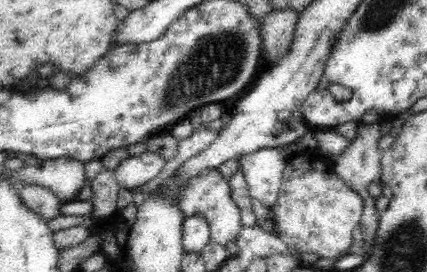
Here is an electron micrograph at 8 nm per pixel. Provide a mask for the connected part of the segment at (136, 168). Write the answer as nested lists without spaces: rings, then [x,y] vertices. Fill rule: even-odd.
[[[150,151],[126,158],[114,170],[120,188],[134,190],[138,186],[150,182],[152,178],[156,178],[162,172],[166,161],[160,152]]]

